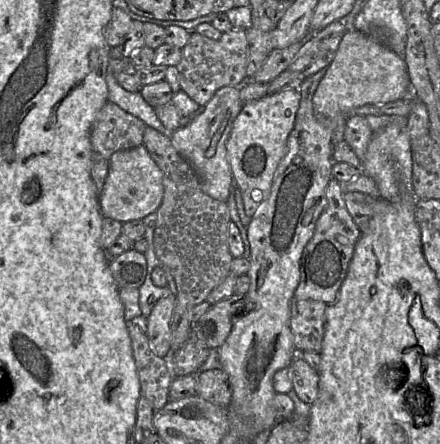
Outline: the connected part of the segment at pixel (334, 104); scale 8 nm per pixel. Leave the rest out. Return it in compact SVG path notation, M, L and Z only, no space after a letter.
M349 29L314 93L315 117L331 129L335 146L344 140L346 123L353 109L365 104L390 103L409 95L412 95L411 82L403 58L369 34Z

